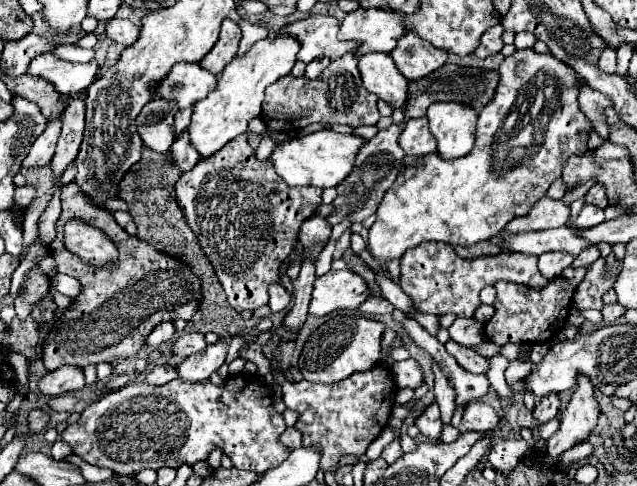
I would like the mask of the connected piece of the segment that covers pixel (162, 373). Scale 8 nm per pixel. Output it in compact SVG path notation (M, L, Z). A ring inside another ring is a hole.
M174 363L158 365L158 367L154 367L154 369L148 373L148 377L146 377L146 381L152 383L152 385L164 385L164 383L168 383L168 381L172 381L172 379L178 379L178 371L176 371L176 365L174 365Z

